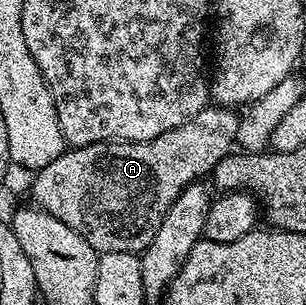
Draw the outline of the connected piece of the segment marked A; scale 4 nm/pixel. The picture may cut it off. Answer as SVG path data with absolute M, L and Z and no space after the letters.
M209 105L203 107L193 119L186 121L186 125L178 125L178 129L170 129L170 133L162 133L162 137L154 137L150 141L113 141L66 149L54 161L43 164L35 172L31 202L41 211L50 213L50 217L58 217L62 225L74 229L74 233L81 235L97 253L139 253L150 245L154 233L158 233L158 225L162 225L162 217L166 217L166 209L170 209L178 193L182 193L182 189L191 183L211 176L218 161L233 154L237 146L239 124L240 115L233 108Z

